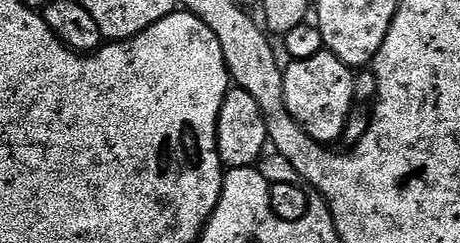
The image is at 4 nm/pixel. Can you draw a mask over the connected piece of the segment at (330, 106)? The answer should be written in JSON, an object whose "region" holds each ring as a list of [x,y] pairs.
{"region":[[[330,52],[309,56],[309,60],[291,60],[286,63],[283,72],[285,104],[293,120],[301,124],[309,137],[324,144],[335,144],[331,142],[338,143],[342,139],[343,129],[356,105],[354,83],[355,74],[352,67],[337,60],[337,56]]]}

